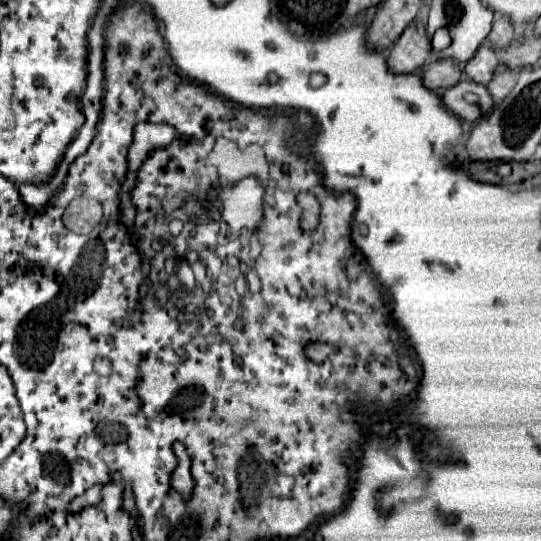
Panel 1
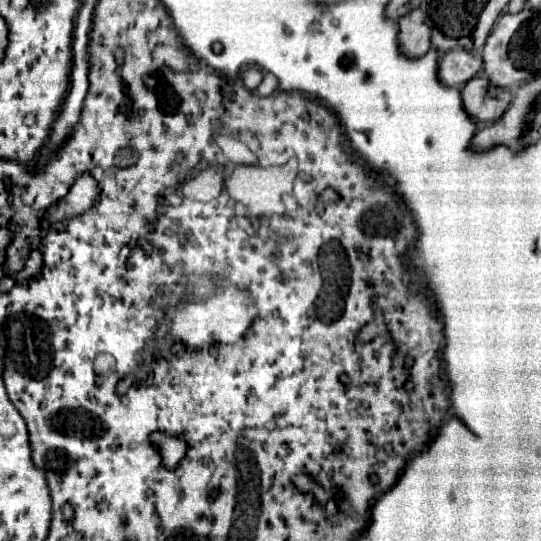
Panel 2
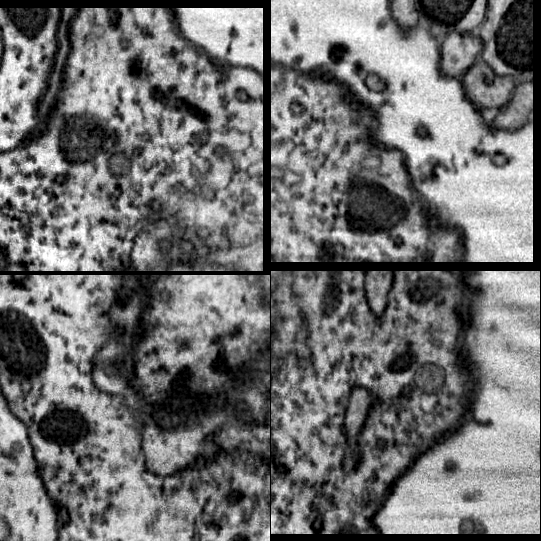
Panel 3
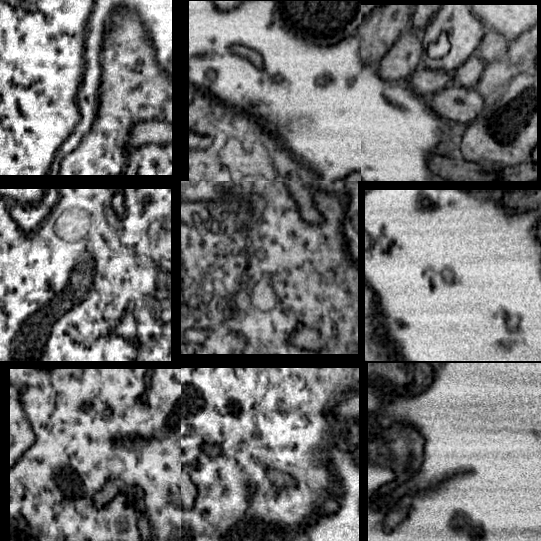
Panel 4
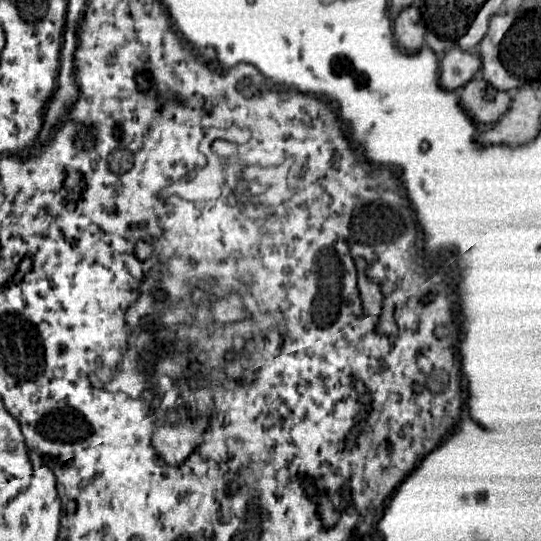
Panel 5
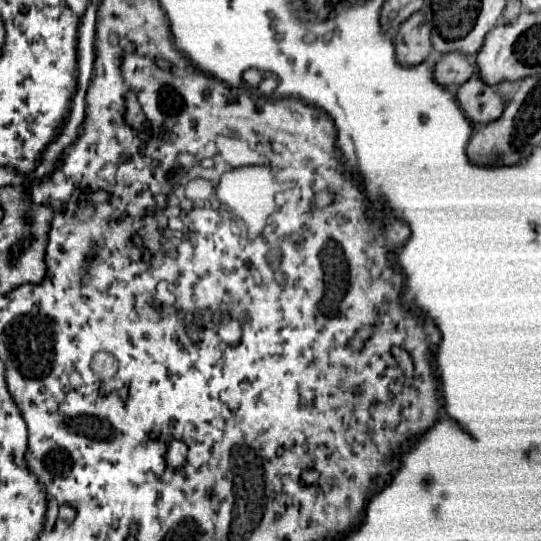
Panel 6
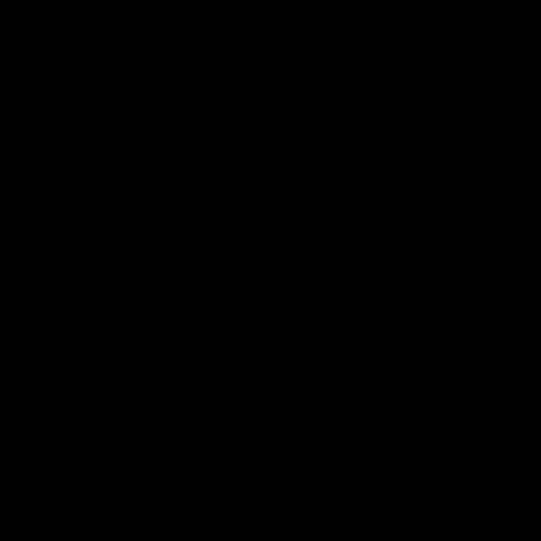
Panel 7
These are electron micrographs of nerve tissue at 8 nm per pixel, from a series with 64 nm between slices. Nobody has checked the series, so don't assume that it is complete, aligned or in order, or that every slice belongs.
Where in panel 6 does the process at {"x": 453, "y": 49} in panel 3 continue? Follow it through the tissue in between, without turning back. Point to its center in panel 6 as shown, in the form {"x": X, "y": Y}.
{"x": 454, "y": 69}

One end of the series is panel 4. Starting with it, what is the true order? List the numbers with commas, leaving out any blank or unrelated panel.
4, 1, 6, 2, 5, 3

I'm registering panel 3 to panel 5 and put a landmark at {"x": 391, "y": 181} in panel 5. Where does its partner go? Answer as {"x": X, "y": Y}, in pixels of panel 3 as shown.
{"x": 388, "y": 168}

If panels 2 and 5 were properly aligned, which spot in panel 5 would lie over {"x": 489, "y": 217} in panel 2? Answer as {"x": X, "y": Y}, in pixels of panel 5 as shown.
{"x": 483, "y": 221}

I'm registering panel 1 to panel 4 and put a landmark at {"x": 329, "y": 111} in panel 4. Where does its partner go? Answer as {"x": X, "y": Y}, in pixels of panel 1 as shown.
{"x": 321, "y": 110}

